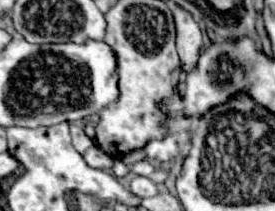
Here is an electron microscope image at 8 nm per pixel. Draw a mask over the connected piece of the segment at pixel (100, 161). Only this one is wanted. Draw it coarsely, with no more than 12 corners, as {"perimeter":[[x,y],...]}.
{"perimeter":[[99,147],[83,153],[89,167],[109,171],[115,157],[107,155]]}

